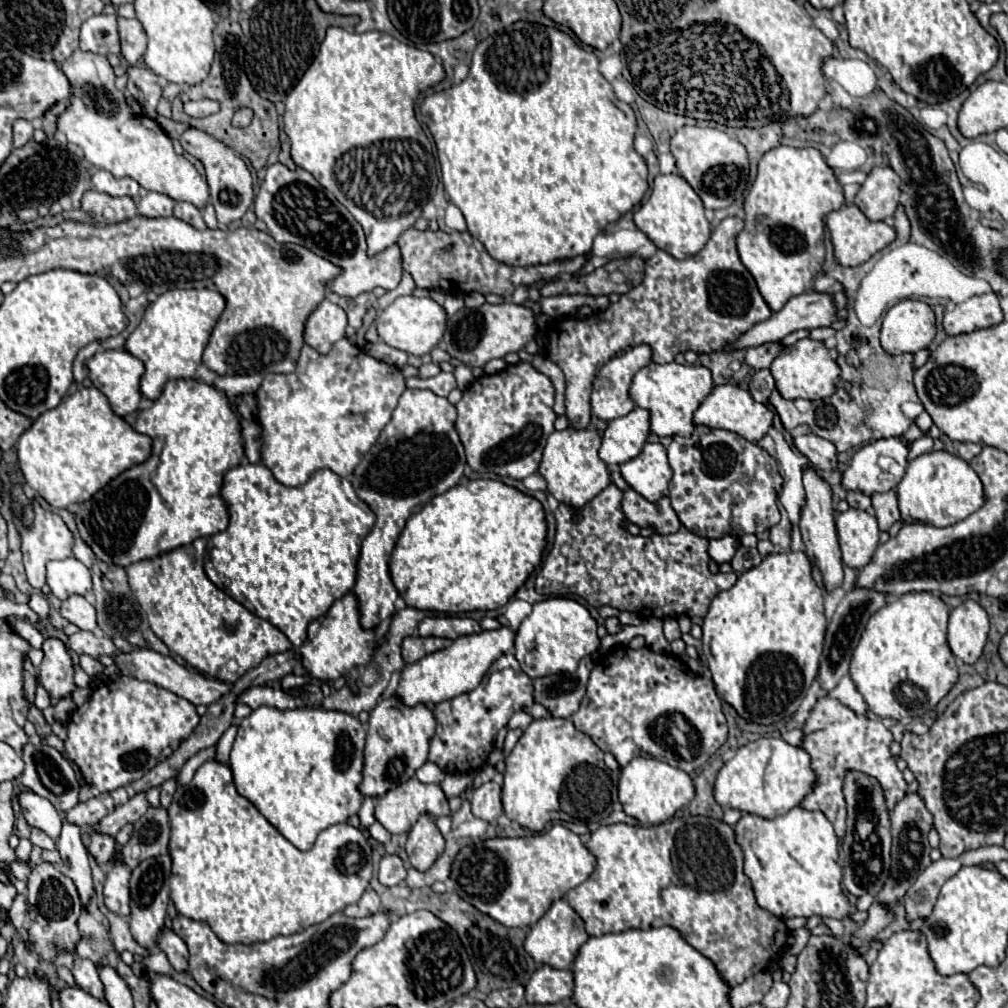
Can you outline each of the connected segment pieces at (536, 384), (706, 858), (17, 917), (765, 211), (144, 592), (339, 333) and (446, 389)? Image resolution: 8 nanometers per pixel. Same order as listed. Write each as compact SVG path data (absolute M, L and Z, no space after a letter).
M529 362L507 366L493 376L481 376L465 392L457 408L457 432L465 446L467 464L475 472L495 472L523 480L539 468L543 446L555 430L555 388L551 380Z
M691 816L689 822L683 818L671 818L655 826L609 824L591 834L587 848L597 858L595 872L589 876L587 882L573 888L565 898L569 900L573 910L585 920L589 936L603 936L609 932L623 932L631 928L647 930L653 926L673 926L693 948L713 960L721 976L731 986L737 986L745 978L753 976L753 970L757 966L765 970L771 960L777 958L777 954L781 956L785 952L789 930L785 928L781 918L773 916L769 910L763 910L757 904L751 880L743 872L743 850L735 840L733 826L707 816Z
M19 894L19 896L15 898L15 902L13 902L11 910L7 912L7 914L9 914L9 920L13 922L13 926L15 926L17 930L21 930L23 920L25 920L25 902L23 902L23 900L25 900L25 898Z
M777 146L761 158L757 178L745 196L745 228L737 236L737 248L741 262L755 278L763 300L773 312L781 310L789 298L811 290L815 280L823 274L825 216L833 210L839 210L843 202L843 188L817 148Z
M199 538L155 558L129 564L125 570L137 602L147 612L151 630L167 648L201 674L207 672L217 680L235 682L265 656L291 650L293 646L279 628L251 614L207 578L203 570L205 546L207 540Z
M325 298L305 324L305 344L315 348L319 354L327 354L331 346L345 336L345 328L345 310Z
M441 372L430 378L411 377L406 379L406 386L409 388L429 388L437 396L449 396L449 392L457 386L455 376L451 372Z

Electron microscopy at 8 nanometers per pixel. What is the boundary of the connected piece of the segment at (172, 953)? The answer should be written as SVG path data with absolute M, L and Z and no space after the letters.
M163 928L159 932L159 950L165 952L169 964L175 968L175 970L187 970L187 958L189 958L189 952L187 952L187 946L185 942L169 928Z

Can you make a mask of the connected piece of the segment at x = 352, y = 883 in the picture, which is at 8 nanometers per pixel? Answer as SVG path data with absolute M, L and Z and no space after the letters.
M209 760L205 762L193 776L193 780L185 786L179 786L173 802L169 806L169 818L171 818L171 842L169 842L169 854L173 858L173 868L171 868L171 900L175 904L175 908L179 910L179 914L191 918L191 920L203 920L211 926L211 930L225 942L225 944L255 944L255 942L267 942L275 936L291 936L295 932L303 932L307 926L319 924L323 920L327 920L329 916L333 916L335 912L341 912L345 906L357 902L361 898L361 894L367 890L371 874L373 874L373 858L371 858L371 846L367 844L365 836L361 834L359 828L353 828L349 824L335 824L329 826L327 830L323 830L317 838L317 842L313 844L311 850L299 850L295 848L281 832L277 832L277 828L265 820L265 816L243 796L237 794L235 786L233 786L233 776L231 776L231 768L227 764L221 764L217 760Z

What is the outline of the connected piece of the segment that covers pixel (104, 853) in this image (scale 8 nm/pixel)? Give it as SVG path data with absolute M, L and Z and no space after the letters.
M93 832L91 834L91 844L89 844L89 852L97 858L97 862L101 864L101 868L107 868L107 862L111 860L111 854L115 850L115 838L101 834L101 832Z

